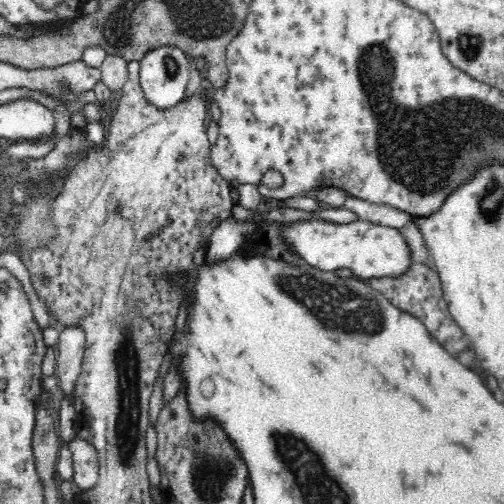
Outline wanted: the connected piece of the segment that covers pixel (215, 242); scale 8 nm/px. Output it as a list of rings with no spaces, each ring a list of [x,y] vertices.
[[[232,218],[224,220],[212,232],[205,246],[203,265],[211,267],[230,259],[256,223],[236,223]]]

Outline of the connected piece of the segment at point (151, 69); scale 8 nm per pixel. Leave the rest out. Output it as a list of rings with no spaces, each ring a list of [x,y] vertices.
[[[160,47],[139,63],[139,85],[148,106],[166,111],[184,99],[190,80],[189,59],[174,47]]]

